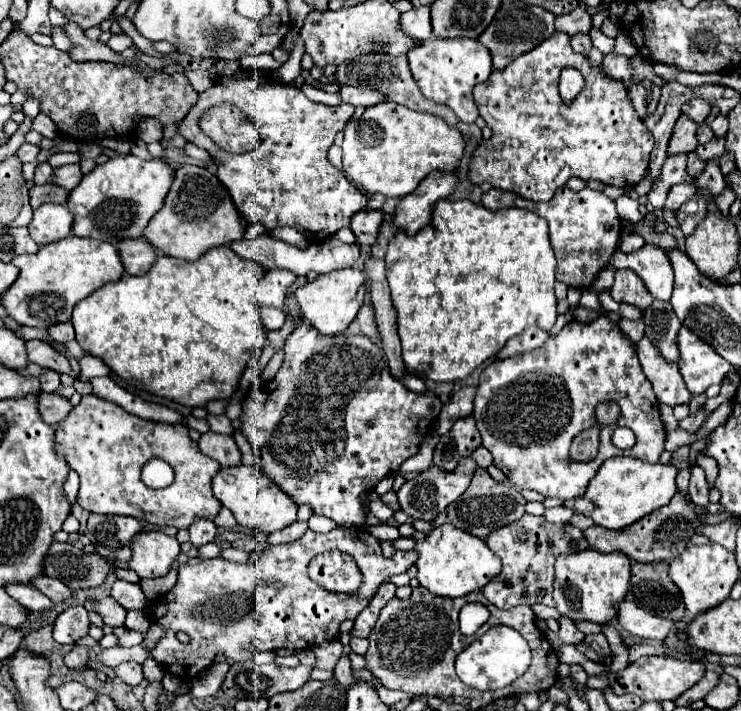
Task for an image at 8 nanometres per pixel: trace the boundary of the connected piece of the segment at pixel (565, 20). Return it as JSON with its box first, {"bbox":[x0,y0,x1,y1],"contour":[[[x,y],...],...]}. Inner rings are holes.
{"bbox":[555,7,591,37],"contour":[[[581,7],[555,19],[555,29],[567,33],[569,37],[575,33],[589,33],[589,27],[591,27],[591,15]]]}

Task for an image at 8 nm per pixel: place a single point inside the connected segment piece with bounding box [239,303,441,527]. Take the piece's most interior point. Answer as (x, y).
(334, 423)

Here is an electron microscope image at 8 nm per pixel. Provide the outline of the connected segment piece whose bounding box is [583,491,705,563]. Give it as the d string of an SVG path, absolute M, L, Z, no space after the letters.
M679 491L665 509L657 509L657 513L651 513L649 517L643 517L641 521L629 525L629 529L619 529L617 533L601 527L601 525L591 525L585 529L585 539L589 541L589 547L601 553L611 553L611 551L621 551L627 557L641 561L641 563L651 563L651 561L671 561L677 555L681 555L689 543L689 539L695 535L695 527L701 525L705 519L697 515L689 507L689 499Z

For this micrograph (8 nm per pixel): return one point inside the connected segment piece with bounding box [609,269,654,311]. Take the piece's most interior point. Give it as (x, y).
(627, 286)

